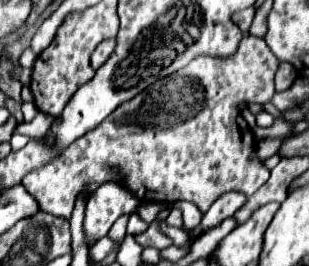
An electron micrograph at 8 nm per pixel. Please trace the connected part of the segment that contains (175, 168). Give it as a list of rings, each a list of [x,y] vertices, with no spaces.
[[[245,36],[243,42],[239,42],[239,50],[235,50],[231,58],[195,58],[183,70],[167,76],[167,88],[161,90],[151,86],[143,90],[133,100],[119,106],[115,114],[101,122],[99,128],[77,138],[77,142],[67,146],[67,150],[61,150],[51,162],[47,162],[47,166],[31,170],[31,174],[23,178],[23,186],[37,200],[43,212],[67,220],[71,220],[77,196],[85,194],[85,198],[91,198],[91,194],[105,182],[119,182],[141,202],[187,200],[201,212],[207,212],[209,206],[225,192],[251,196],[267,182],[269,170],[261,160],[251,158],[255,152],[255,138],[241,112],[237,112],[237,100],[269,102],[275,94],[273,76],[277,66],[279,60],[275,54],[271,54],[263,38],[255,36]]]

